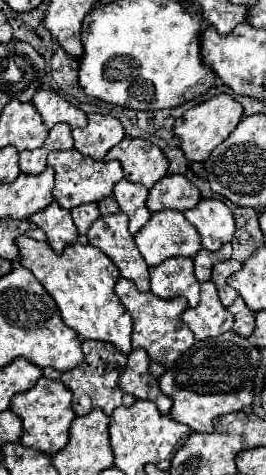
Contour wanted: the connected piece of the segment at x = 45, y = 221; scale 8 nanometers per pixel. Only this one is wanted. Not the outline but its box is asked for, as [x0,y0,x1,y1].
[28,201,78,255]

